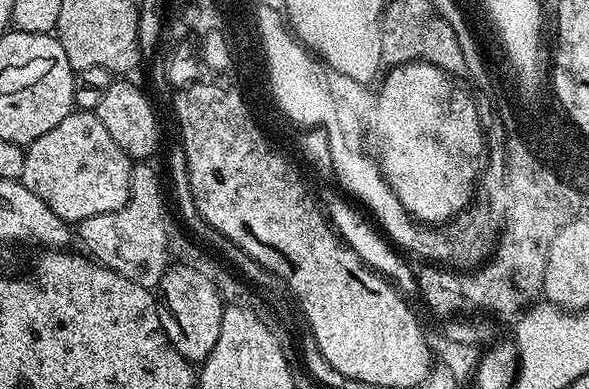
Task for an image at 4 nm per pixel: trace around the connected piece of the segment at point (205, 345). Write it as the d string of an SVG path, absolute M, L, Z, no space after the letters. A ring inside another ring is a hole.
M170 265L159 287L159 298L164 306L160 311L161 324L165 327L167 340L173 345L175 352L179 352L179 356L194 364L204 362L215 348L225 311L223 298L210 275L205 275L201 270L203 269L196 265ZM165 306L169 310L165 310Z

